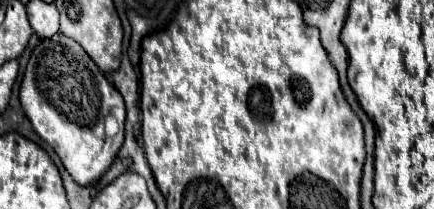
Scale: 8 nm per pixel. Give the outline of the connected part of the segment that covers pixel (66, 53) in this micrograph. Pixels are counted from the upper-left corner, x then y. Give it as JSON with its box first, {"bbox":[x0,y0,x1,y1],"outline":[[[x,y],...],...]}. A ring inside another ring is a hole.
{"bbox":[19,34,125,186],"outline":[[[63,34],[41,40],[25,68],[19,98],[35,132],[59,154],[65,170],[77,184],[89,186],[109,170],[125,140],[125,104],[75,40]],[[107,116],[113,116],[119,124],[113,136],[105,134]]]}

